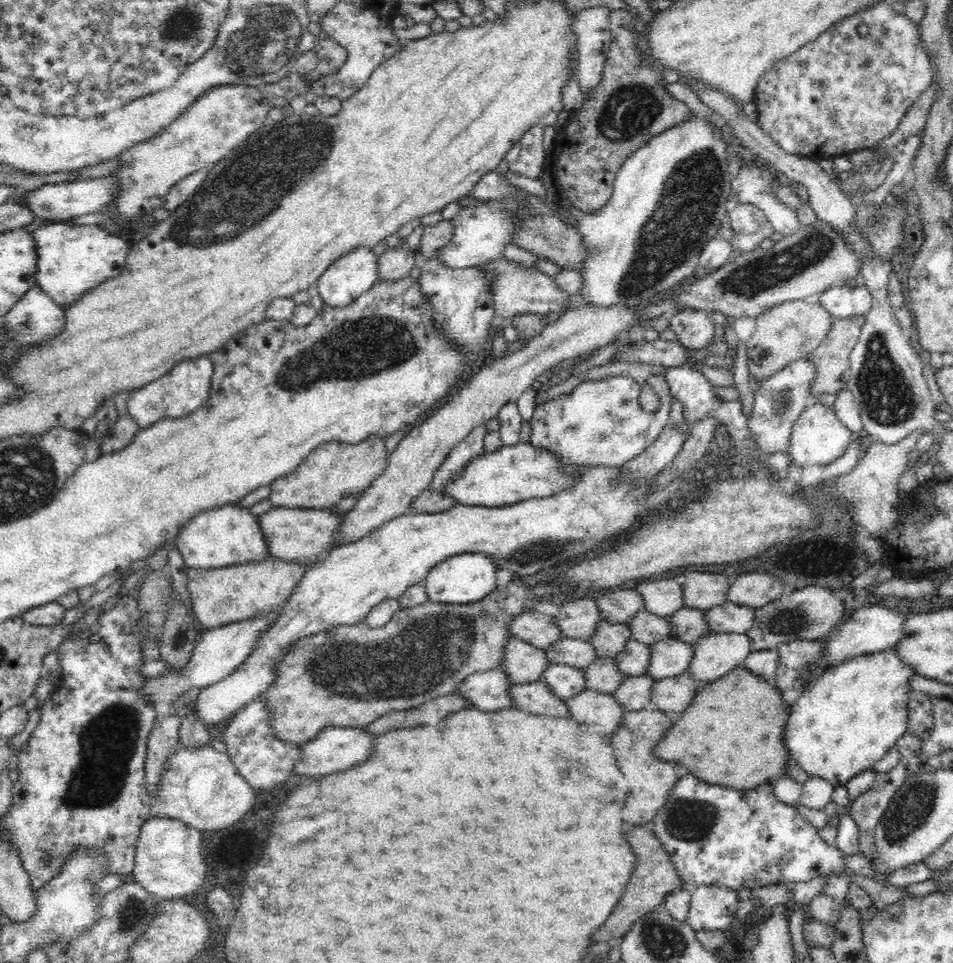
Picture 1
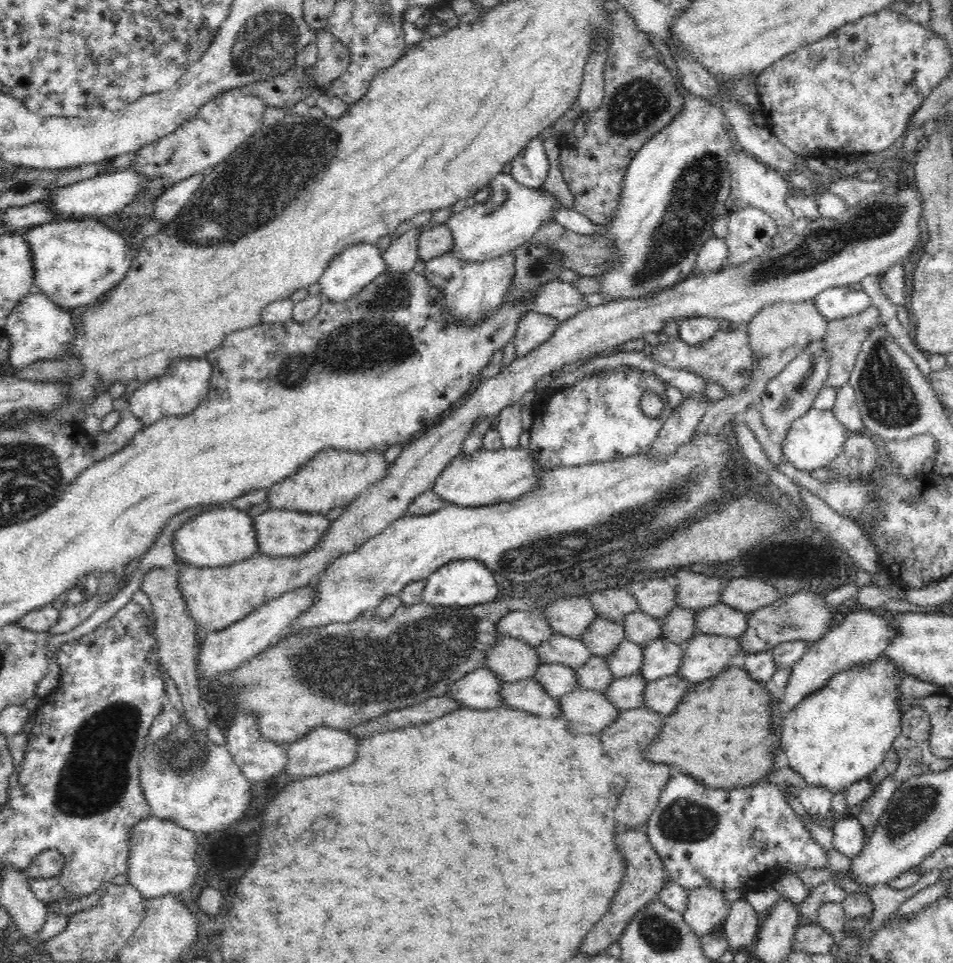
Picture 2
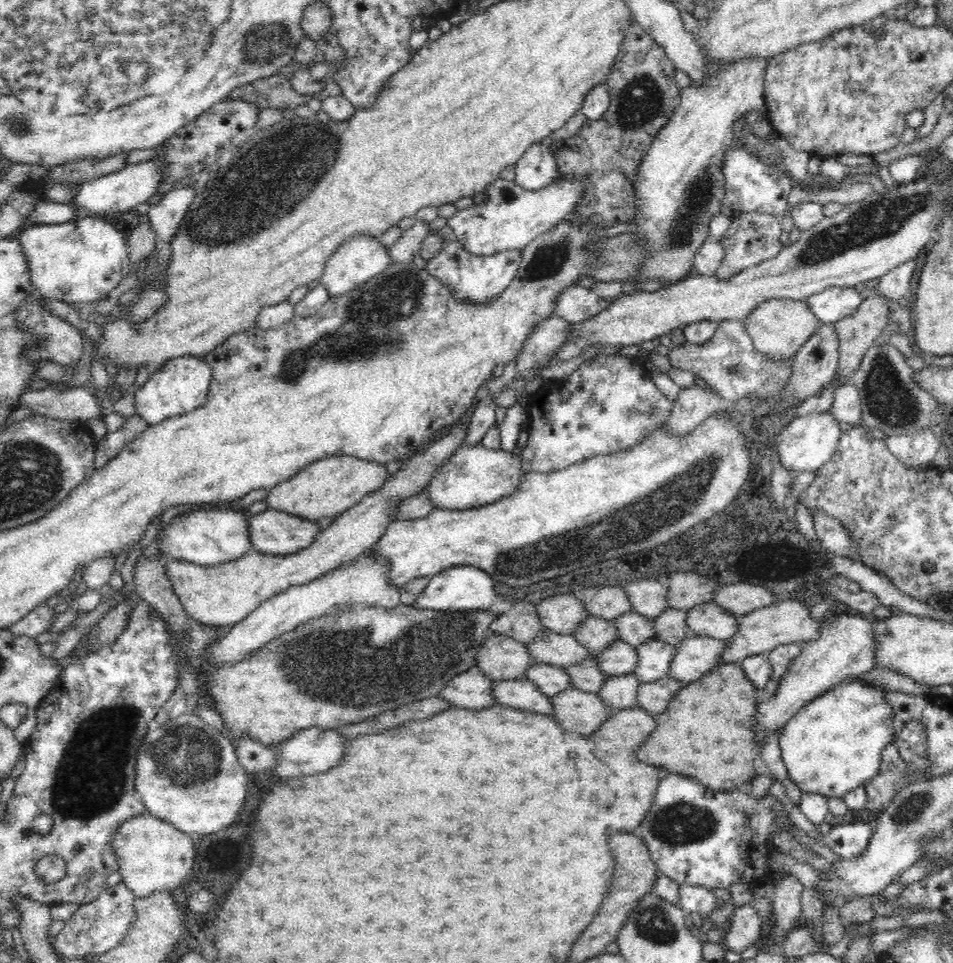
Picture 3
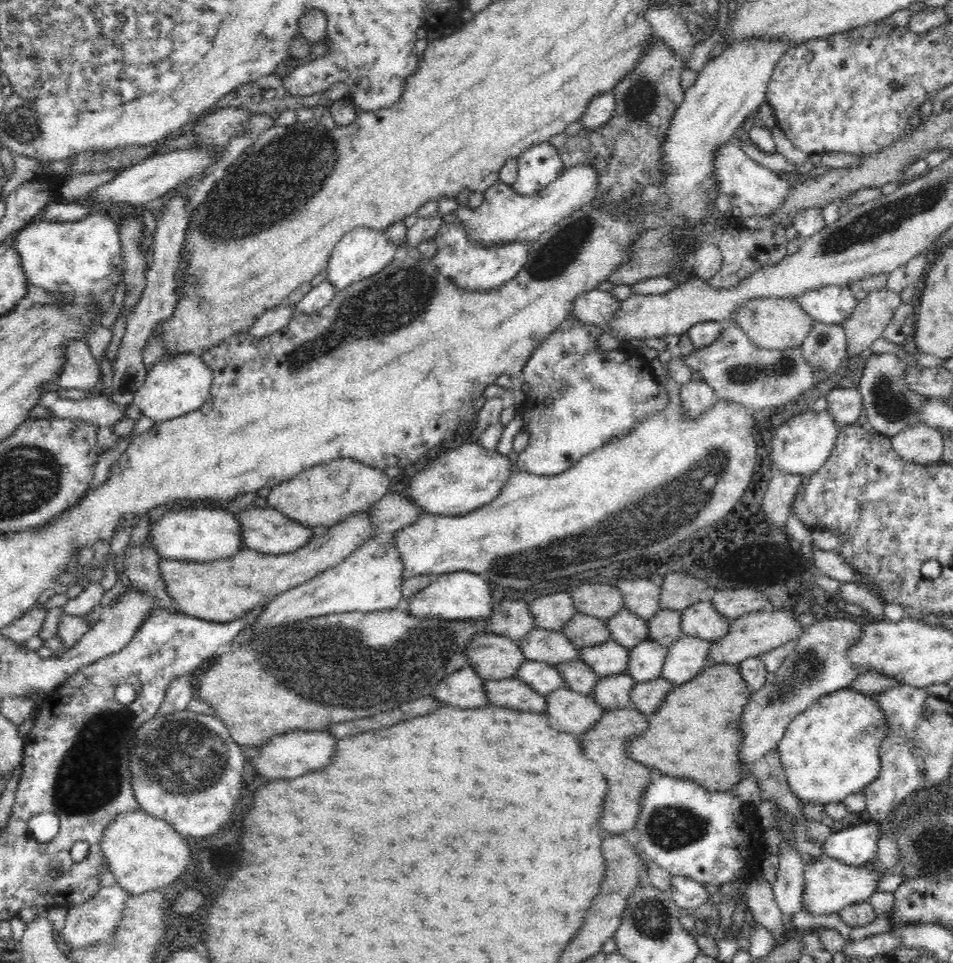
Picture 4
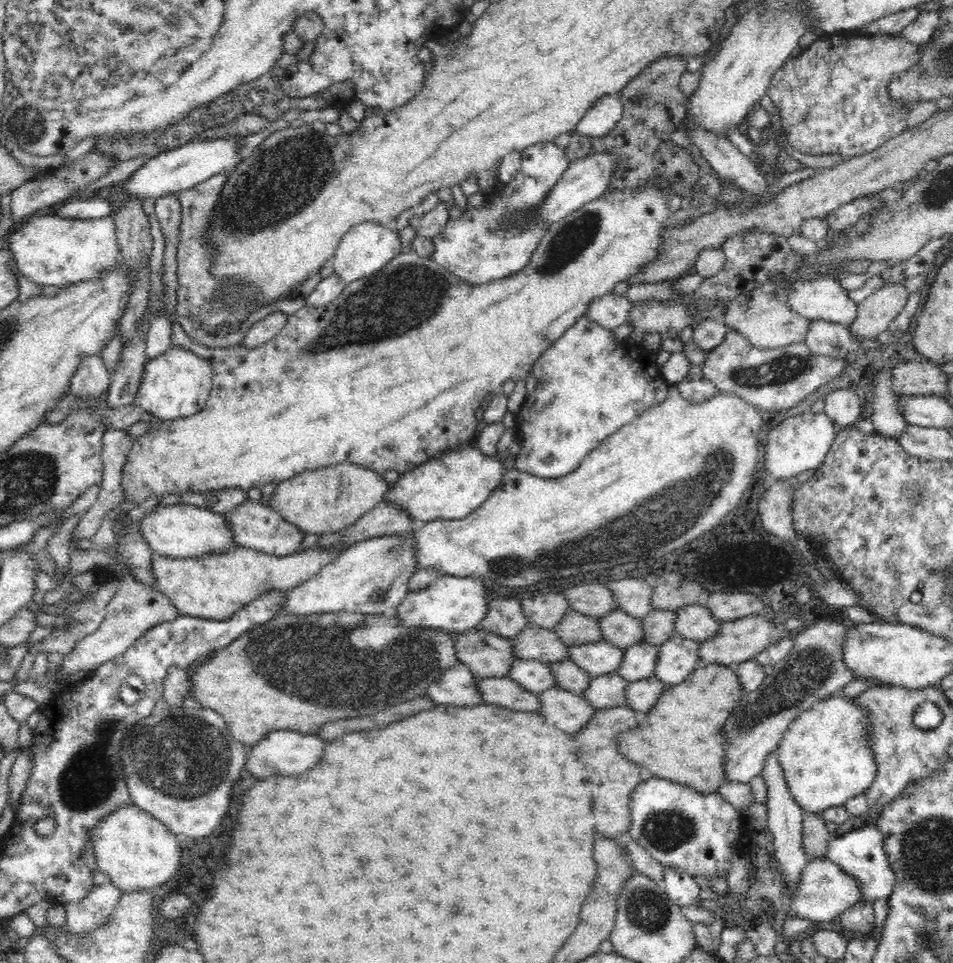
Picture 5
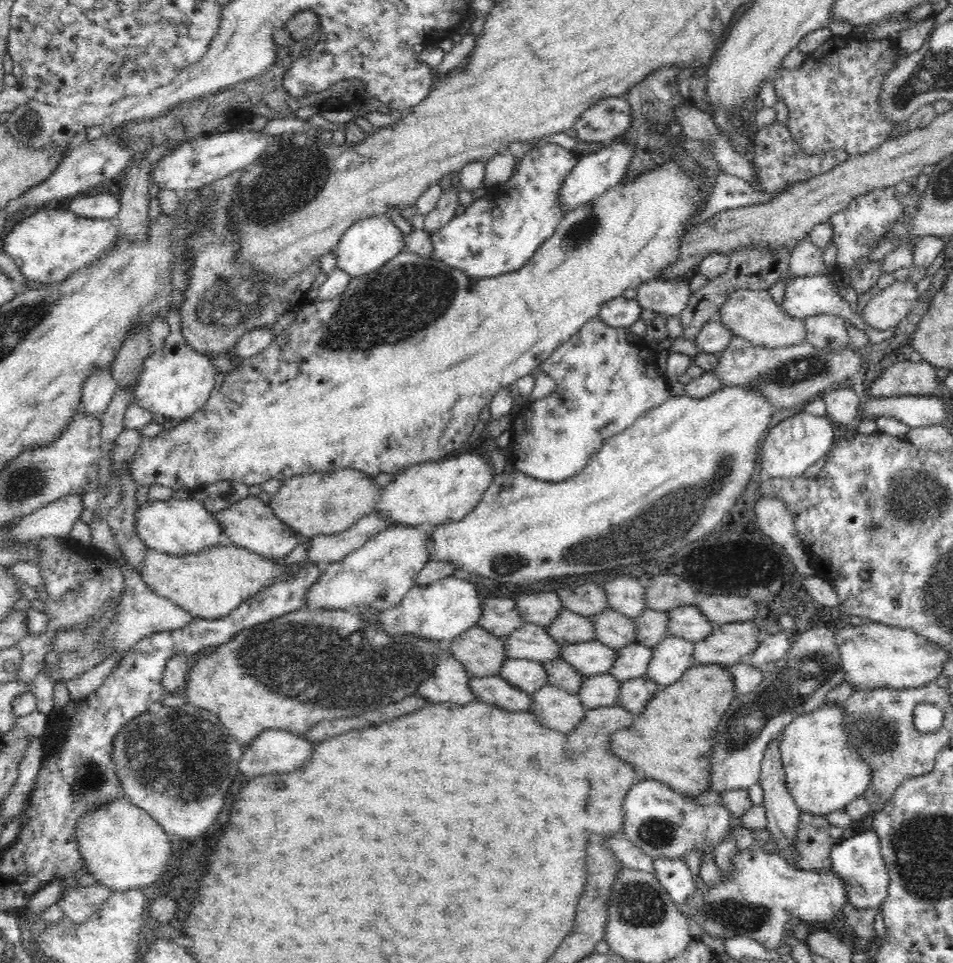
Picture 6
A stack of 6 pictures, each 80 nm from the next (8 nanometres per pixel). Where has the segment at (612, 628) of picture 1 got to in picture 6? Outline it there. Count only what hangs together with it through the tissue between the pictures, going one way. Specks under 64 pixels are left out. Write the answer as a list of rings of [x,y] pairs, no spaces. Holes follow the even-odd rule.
[[[568,609],[558,612],[554,622],[546,627],[546,632],[560,646],[595,640],[592,620]]]

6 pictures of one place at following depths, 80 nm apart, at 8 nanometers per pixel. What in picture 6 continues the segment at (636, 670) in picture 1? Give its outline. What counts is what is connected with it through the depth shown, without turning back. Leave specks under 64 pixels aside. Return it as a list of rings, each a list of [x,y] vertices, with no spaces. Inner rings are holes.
[[[579,642],[561,646],[560,659],[570,663],[585,677],[610,673],[617,660],[617,652],[598,642]]]

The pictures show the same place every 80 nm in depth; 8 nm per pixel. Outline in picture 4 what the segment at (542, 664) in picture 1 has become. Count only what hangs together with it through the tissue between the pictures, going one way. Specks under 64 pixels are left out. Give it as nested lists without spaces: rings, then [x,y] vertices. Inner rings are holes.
[[[476,634],[470,638],[467,660],[485,680],[502,680],[516,677],[520,664],[524,664],[519,642],[504,635]]]

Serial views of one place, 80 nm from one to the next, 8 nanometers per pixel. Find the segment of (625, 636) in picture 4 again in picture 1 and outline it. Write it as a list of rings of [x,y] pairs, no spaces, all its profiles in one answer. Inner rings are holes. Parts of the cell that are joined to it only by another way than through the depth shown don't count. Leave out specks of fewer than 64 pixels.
[[[646,609],[637,612],[632,620],[628,620],[632,639],[650,645],[654,642],[667,639],[672,635],[672,623],[669,617],[652,614]]]

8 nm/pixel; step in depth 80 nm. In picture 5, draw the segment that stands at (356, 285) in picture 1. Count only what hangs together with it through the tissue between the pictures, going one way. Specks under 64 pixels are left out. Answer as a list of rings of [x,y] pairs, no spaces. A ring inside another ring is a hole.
[[[362,222],[353,226],[342,237],[330,263],[334,273],[344,284],[372,276],[382,270],[395,256],[402,253],[400,235],[391,228],[391,225],[378,224],[377,222]]]

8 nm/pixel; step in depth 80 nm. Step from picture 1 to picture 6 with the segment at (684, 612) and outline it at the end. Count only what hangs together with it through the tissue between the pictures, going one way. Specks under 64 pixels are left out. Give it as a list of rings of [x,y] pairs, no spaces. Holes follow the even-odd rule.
[[[646,609],[635,619],[636,642],[654,649],[668,636],[668,612]]]

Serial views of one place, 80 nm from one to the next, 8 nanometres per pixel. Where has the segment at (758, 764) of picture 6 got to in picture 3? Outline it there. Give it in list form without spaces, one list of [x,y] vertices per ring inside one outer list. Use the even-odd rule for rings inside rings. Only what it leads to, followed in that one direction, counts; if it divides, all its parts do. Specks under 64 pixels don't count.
[[[840,615],[820,621],[820,636],[816,640],[806,640],[801,654],[790,662],[784,672],[777,693],[773,696],[762,693],[758,706],[758,724],[756,732],[760,742],[766,740],[768,732],[782,730],[785,722],[790,720],[805,704],[819,697],[834,685],[852,677],[862,677],[876,668],[875,652],[877,647],[874,624],[876,619],[869,616]]]

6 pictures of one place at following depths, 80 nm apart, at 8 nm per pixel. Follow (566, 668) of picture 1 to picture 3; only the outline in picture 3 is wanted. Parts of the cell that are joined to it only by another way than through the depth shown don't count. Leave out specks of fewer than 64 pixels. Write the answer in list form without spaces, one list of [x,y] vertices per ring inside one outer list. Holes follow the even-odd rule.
[[[534,662],[524,677],[532,681],[538,690],[549,698],[570,689],[570,677],[565,667]]]

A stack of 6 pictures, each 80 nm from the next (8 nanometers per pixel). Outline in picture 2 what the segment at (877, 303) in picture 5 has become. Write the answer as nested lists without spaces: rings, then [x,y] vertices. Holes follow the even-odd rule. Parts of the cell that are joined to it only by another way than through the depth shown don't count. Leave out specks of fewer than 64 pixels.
[[[873,305],[864,312],[828,323],[823,338],[823,349],[829,358],[829,371],[825,386],[839,389],[849,382],[861,344],[868,333],[882,323],[880,312]]]

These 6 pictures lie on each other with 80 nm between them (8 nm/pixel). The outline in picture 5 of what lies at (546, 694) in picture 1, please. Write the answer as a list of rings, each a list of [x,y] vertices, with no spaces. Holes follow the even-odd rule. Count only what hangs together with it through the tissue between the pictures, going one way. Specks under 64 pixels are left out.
[[[509,676],[478,679],[482,702],[506,707],[513,711],[539,712],[540,697],[512,680]]]

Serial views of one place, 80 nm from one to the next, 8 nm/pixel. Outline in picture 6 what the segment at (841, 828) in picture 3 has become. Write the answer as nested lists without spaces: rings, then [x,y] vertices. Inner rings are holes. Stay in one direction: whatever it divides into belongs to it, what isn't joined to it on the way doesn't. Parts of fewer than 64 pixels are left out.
[[[862,830],[848,839],[839,840],[831,848],[829,857],[832,870],[844,881],[848,902],[856,908],[878,910],[888,892],[890,875],[885,868],[880,843],[874,831]]]

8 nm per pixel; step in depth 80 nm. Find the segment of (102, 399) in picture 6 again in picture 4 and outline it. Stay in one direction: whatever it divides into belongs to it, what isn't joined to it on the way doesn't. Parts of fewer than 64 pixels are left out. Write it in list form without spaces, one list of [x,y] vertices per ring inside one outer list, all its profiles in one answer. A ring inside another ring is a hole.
[[[70,341],[65,348],[65,363],[57,385],[66,390],[76,388],[85,393],[92,392],[102,384],[103,375],[98,361],[84,341]]]

